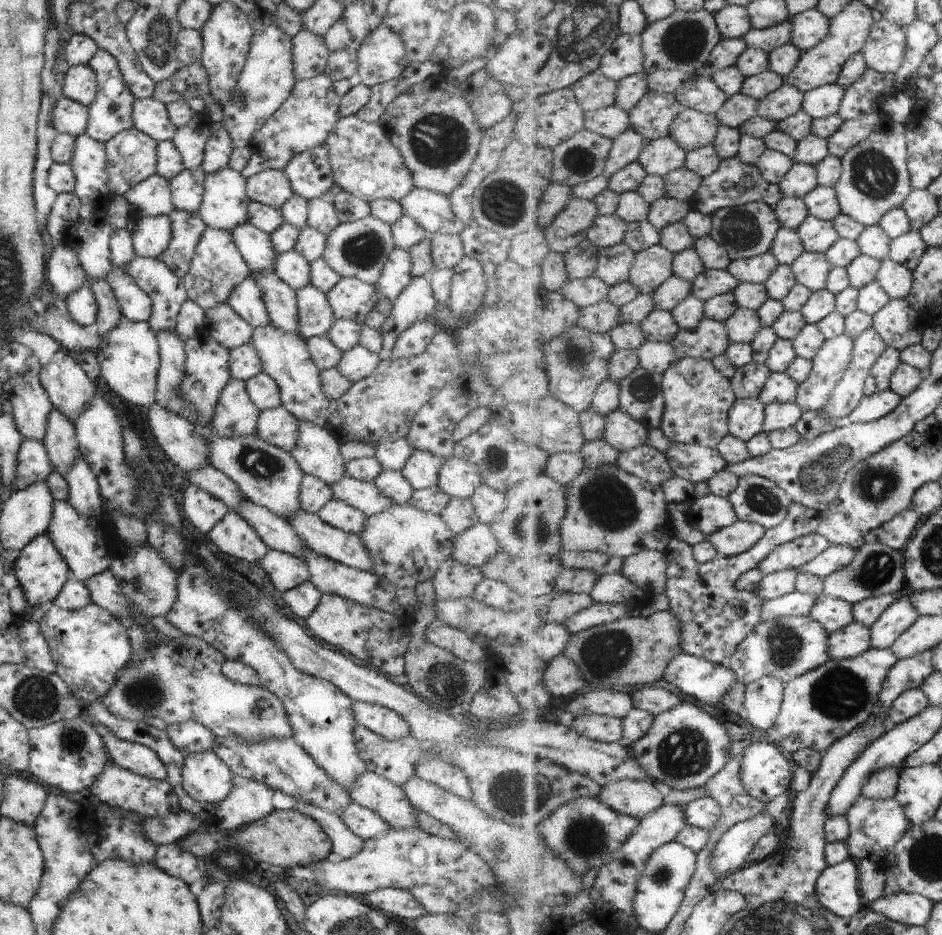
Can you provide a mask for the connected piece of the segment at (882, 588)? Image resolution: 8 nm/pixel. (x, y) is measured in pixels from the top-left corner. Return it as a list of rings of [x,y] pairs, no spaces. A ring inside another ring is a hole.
[[[862,542],[852,564],[825,578],[825,594],[857,605],[882,595],[902,595],[908,590],[905,553],[884,543]]]

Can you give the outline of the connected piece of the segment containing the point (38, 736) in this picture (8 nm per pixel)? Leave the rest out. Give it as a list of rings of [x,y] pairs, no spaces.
[[[84,716],[71,721],[58,721],[39,729],[30,729],[28,734],[31,748],[28,772],[33,774],[36,780],[60,788],[64,792],[86,790],[110,762],[103,738]]]

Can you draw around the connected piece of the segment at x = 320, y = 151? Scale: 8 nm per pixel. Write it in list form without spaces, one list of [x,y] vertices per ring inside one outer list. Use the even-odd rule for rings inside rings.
[[[324,145],[294,155],[283,171],[293,192],[307,201],[321,197],[335,186]]]

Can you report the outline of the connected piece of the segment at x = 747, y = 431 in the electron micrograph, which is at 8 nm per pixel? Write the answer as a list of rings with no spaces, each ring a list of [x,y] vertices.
[[[739,399],[731,410],[731,434],[750,442],[766,430],[767,404],[761,399]]]

